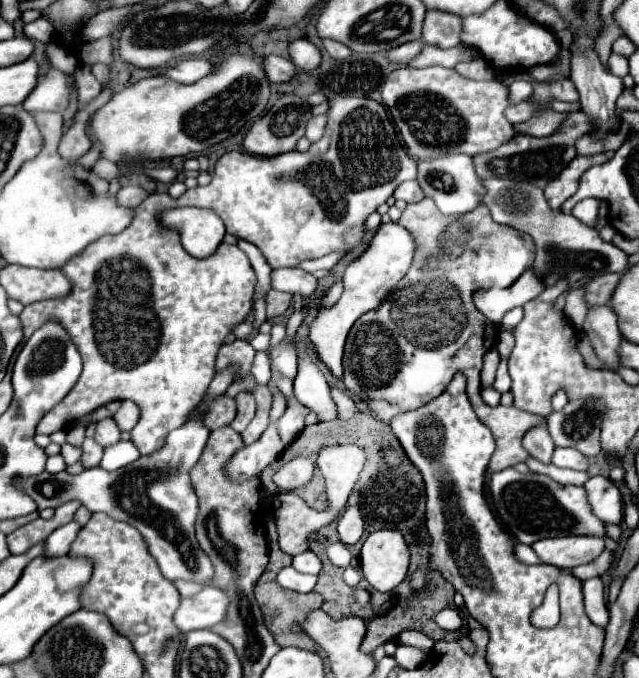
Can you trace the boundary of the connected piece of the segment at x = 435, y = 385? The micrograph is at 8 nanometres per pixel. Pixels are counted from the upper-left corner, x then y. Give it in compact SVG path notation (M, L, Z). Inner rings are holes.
M423 198L419 204L409 204L403 216L399 218L399 224L405 226L405 230L413 232L415 238L415 256L411 268L417 268L419 274L423 274L421 280L403 278L403 288L393 290L385 302L367 314L363 314L351 328L345 344L345 356L343 356L343 380L353 396L367 402L369 408L377 414L379 420L391 422L397 414L405 414L409 410L417 410L437 398L445 386L453 380L457 372L461 372L466 378L466 393L473 406L477 418L493 432L497 440L497 448L489 462L489 474L511 468L519 462L527 460L527 452L521 446L521 438L527 430L533 426L545 424L539 416L533 416L529 412L517 410L515 406L497 406L491 408L481 398L480 372L483 366L483 354L493 348L497 340L497 326L491 324L479 310L473 306L471 294L475 288L489 288L489 286L509 286L513 284L525 270L531 268L531 236L509 228L505 224L497 224L491 220L491 214L487 206L479 206L469 214L461 216L443 216L431 198ZM425 256L437 256L439 258L439 270L435 272L421 272L421 264Z

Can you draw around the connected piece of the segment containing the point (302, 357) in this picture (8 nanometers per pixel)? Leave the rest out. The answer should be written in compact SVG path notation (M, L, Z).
M307 340L297 342L297 354L299 354L299 370L295 378L295 396L297 400L315 410L321 420L333 420L337 418L335 402L329 394L329 384L317 364L313 364L313 350L309 348Z

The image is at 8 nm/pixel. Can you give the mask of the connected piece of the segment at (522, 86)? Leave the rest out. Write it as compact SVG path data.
M515 80L509 86L509 92L511 92L511 100L513 100L511 104L527 100L529 94L533 94L533 82L529 82L529 80Z

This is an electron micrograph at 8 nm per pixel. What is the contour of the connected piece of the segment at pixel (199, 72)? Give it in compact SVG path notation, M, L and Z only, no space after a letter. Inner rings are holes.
M183 58L175 64L175 68L165 68L163 74L167 78L173 78L183 84L193 84L199 78L207 76L211 72L211 64L205 58Z

